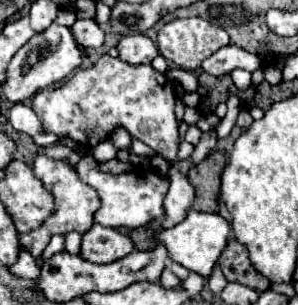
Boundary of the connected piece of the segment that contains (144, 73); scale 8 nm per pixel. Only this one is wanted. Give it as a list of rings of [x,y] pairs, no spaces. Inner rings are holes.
[[[105,54],[91,68],[79,68],[63,86],[39,90],[31,108],[43,122],[45,130],[57,136],[69,136],[81,146],[93,148],[117,126],[123,126],[131,138],[137,138],[157,150],[157,154],[169,162],[169,192],[163,202],[163,228],[169,230],[183,222],[195,200],[195,188],[191,186],[187,174],[183,174],[179,168],[179,120],[175,116],[175,88],[165,74],[153,70],[149,64],[131,66],[121,58],[111,58]]]

